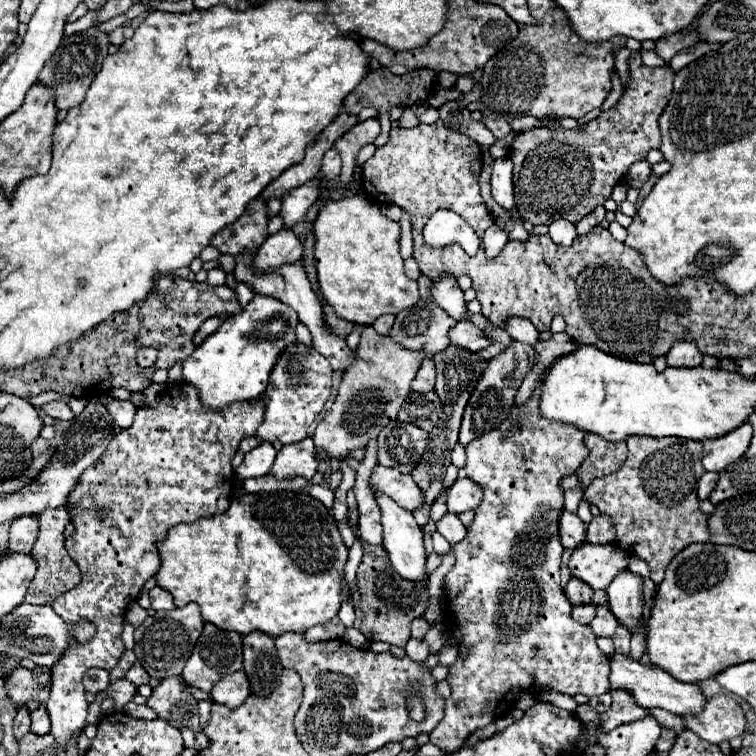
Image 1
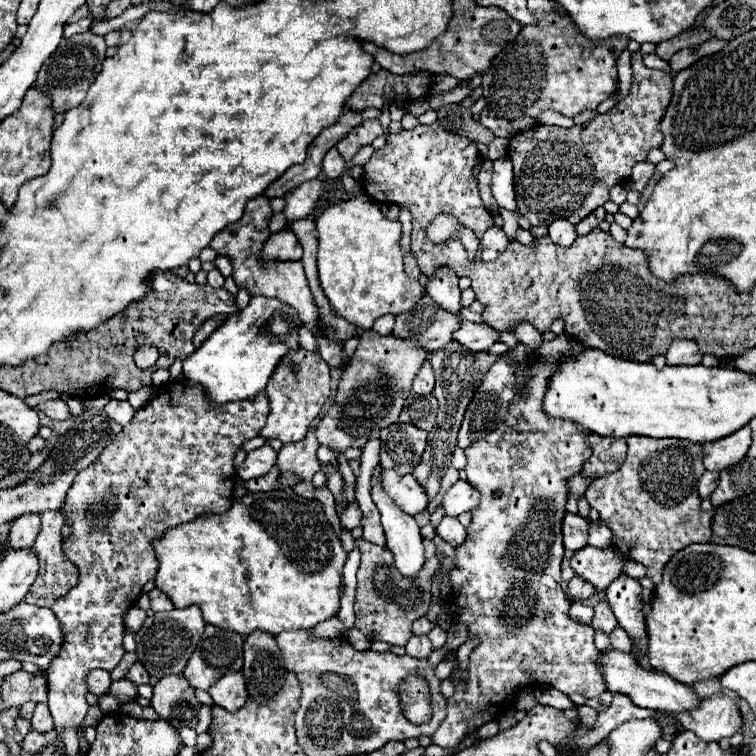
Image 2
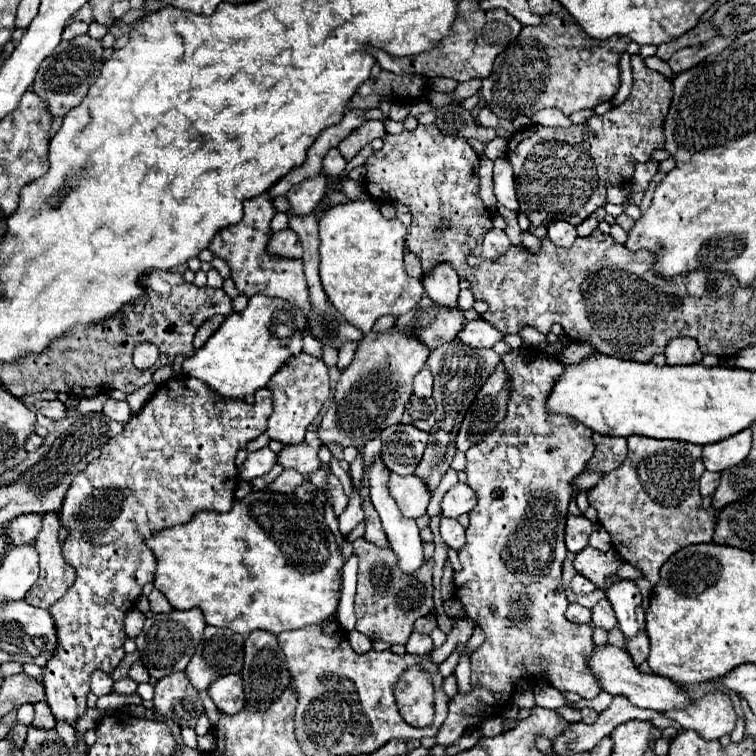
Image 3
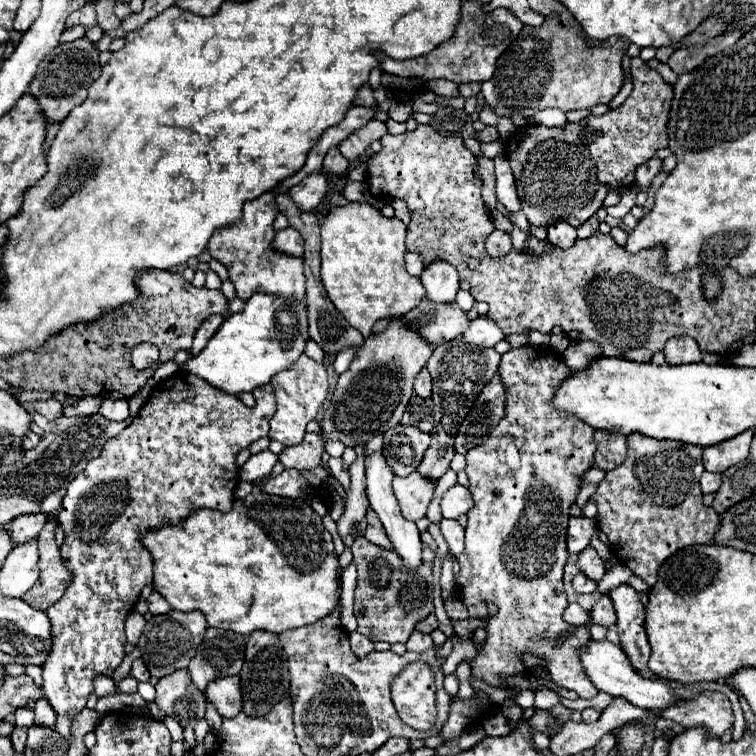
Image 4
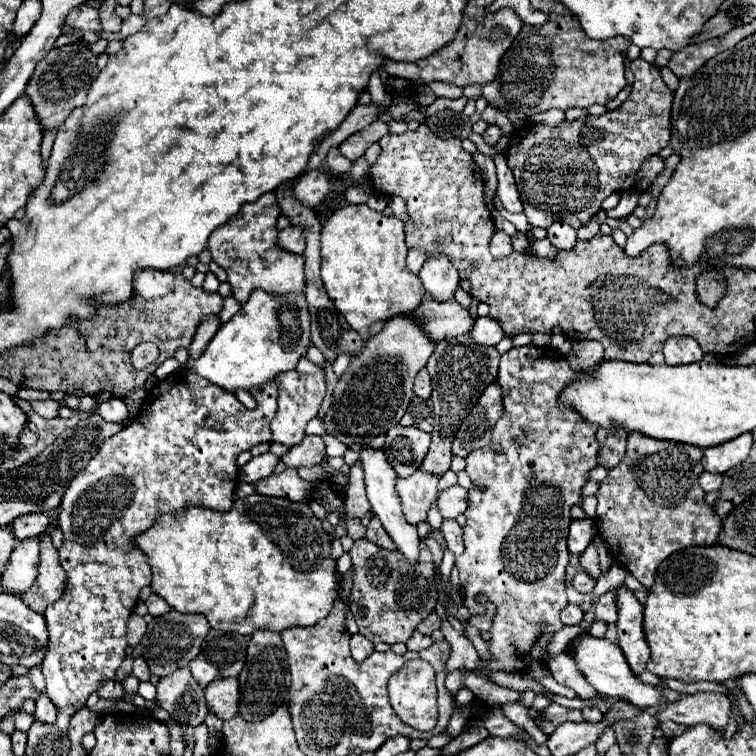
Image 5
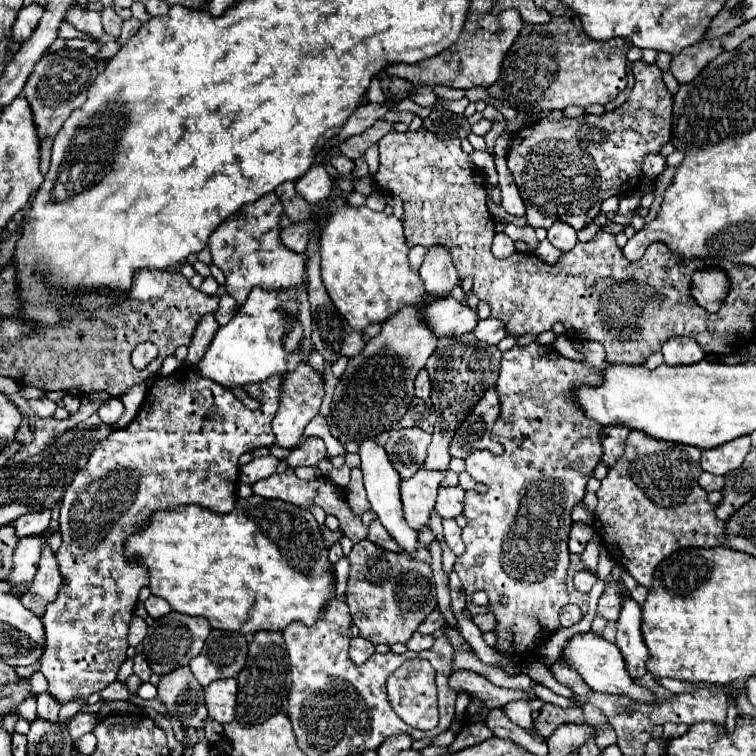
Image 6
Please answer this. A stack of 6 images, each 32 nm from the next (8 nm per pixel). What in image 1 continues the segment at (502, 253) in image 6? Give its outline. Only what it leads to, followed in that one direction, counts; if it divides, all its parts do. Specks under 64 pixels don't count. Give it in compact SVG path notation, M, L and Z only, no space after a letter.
M492 224L482 236L482 246L486 250L486 256L490 256L490 258L496 256L506 246L506 242L508 242L508 236L496 224Z

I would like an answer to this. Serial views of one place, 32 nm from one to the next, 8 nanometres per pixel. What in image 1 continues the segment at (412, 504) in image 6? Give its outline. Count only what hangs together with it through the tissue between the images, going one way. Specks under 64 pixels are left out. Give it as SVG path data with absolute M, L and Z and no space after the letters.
M376 464L370 474L370 488L374 492L384 492L396 504L406 510L414 510L424 502L424 496L410 474L400 474L396 468L384 468Z

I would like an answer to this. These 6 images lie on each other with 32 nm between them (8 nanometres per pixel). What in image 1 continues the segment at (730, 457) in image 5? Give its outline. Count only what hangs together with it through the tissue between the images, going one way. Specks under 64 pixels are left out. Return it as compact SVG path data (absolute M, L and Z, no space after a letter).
M750 422L740 424L740 428L734 428L732 432L716 440L704 440L704 456L702 456L704 468L712 472L722 472L728 464L732 464L746 452L750 440L752 440Z

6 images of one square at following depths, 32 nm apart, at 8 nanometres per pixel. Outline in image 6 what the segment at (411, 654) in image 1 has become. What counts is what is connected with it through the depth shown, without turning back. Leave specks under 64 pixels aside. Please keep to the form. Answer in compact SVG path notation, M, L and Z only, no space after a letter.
M414 632L412 638L406 642L408 650L414 650L414 652L420 652L420 650L428 650L432 644L434 644L434 638L432 636L424 636L420 632Z

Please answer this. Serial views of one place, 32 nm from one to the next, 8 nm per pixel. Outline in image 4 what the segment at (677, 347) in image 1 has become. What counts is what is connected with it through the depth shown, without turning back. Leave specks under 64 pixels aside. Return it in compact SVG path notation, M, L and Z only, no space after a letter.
M690 336L684 338L672 338L664 346L664 356L666 364L692 364L692 362L702 362L702 352Z

